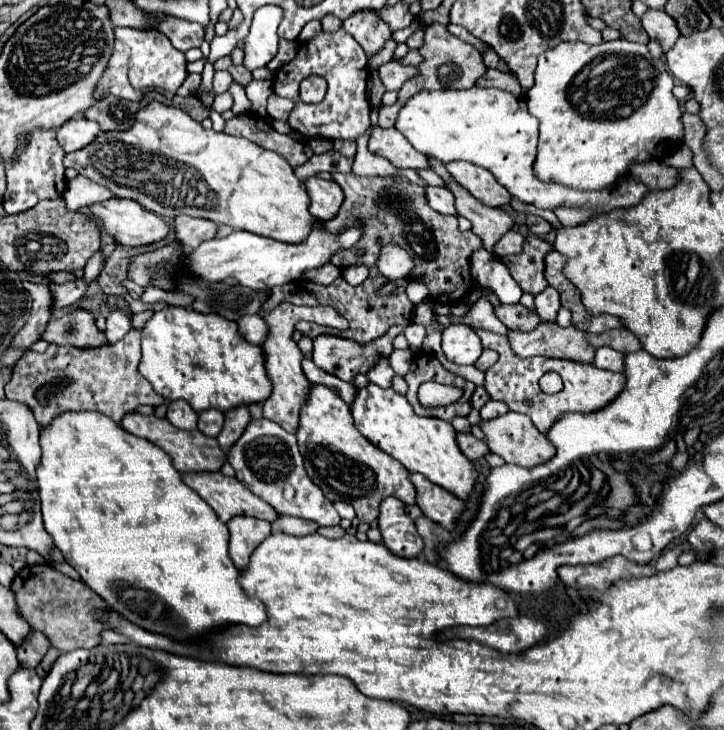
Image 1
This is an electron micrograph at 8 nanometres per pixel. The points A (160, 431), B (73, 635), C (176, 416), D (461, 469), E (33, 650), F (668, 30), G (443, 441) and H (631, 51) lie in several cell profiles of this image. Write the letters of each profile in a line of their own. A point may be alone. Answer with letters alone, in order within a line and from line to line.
A
B
C
D G
E
F
H

